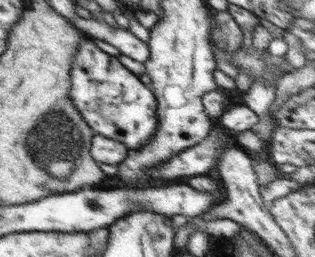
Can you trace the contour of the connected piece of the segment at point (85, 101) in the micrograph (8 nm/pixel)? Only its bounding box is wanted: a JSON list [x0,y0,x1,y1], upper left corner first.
[71,38,159,151]

